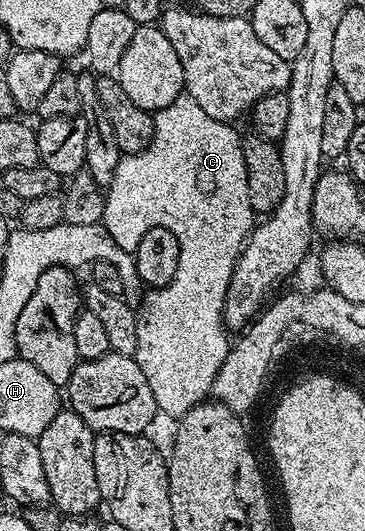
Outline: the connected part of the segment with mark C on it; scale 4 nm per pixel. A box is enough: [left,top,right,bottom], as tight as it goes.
[103,94,257,418]

